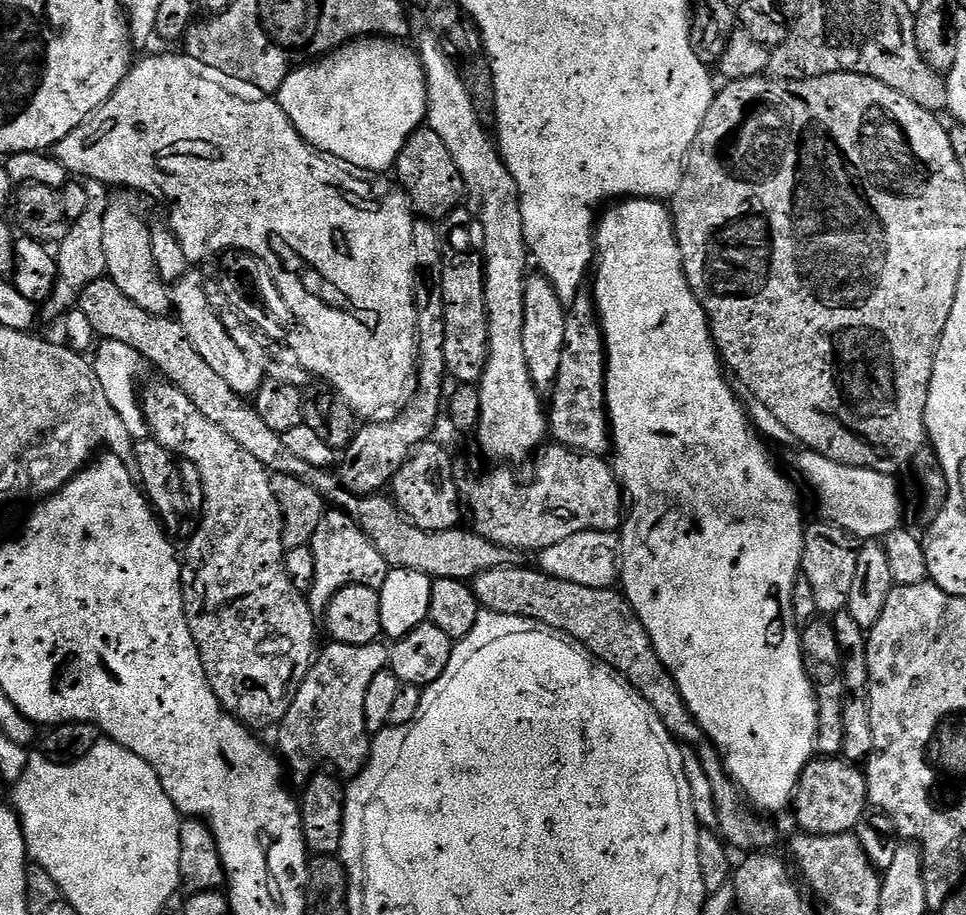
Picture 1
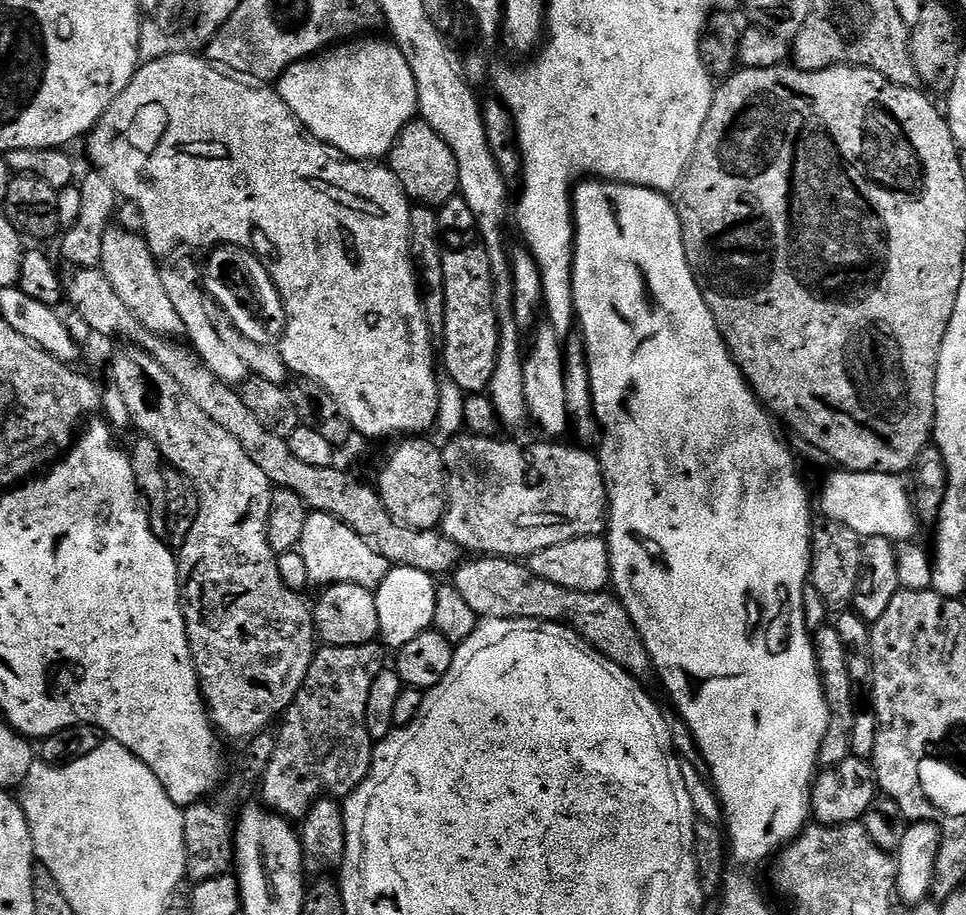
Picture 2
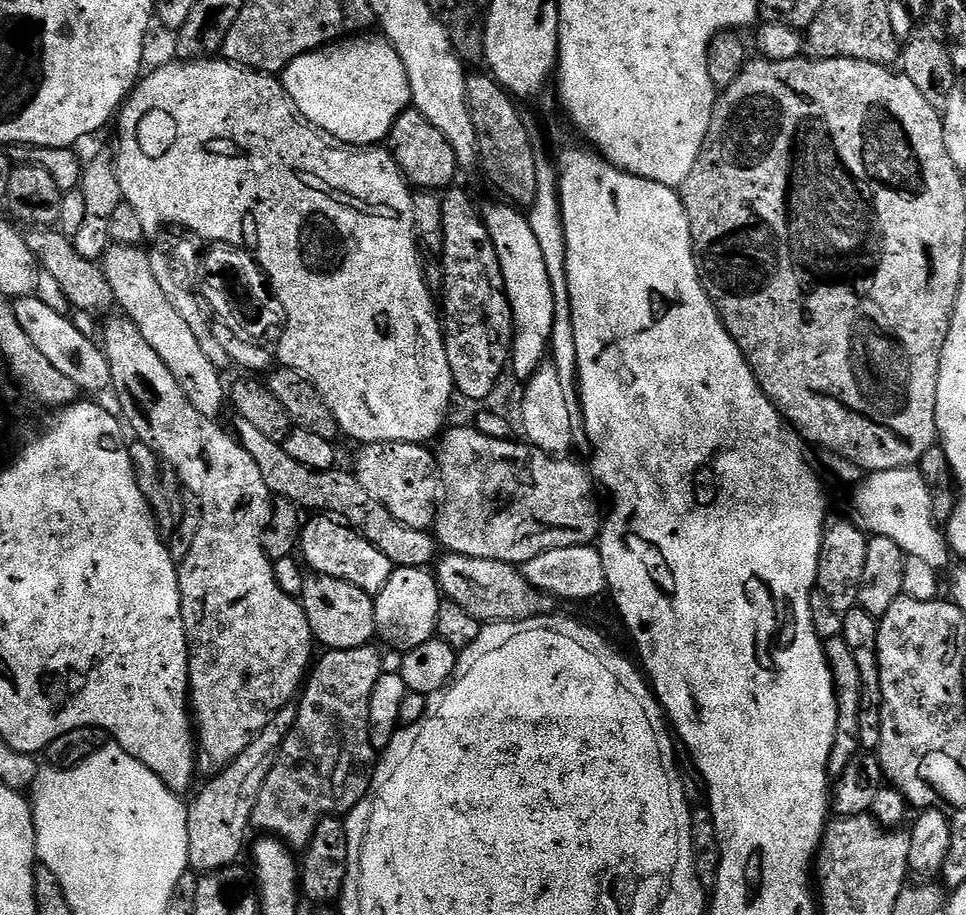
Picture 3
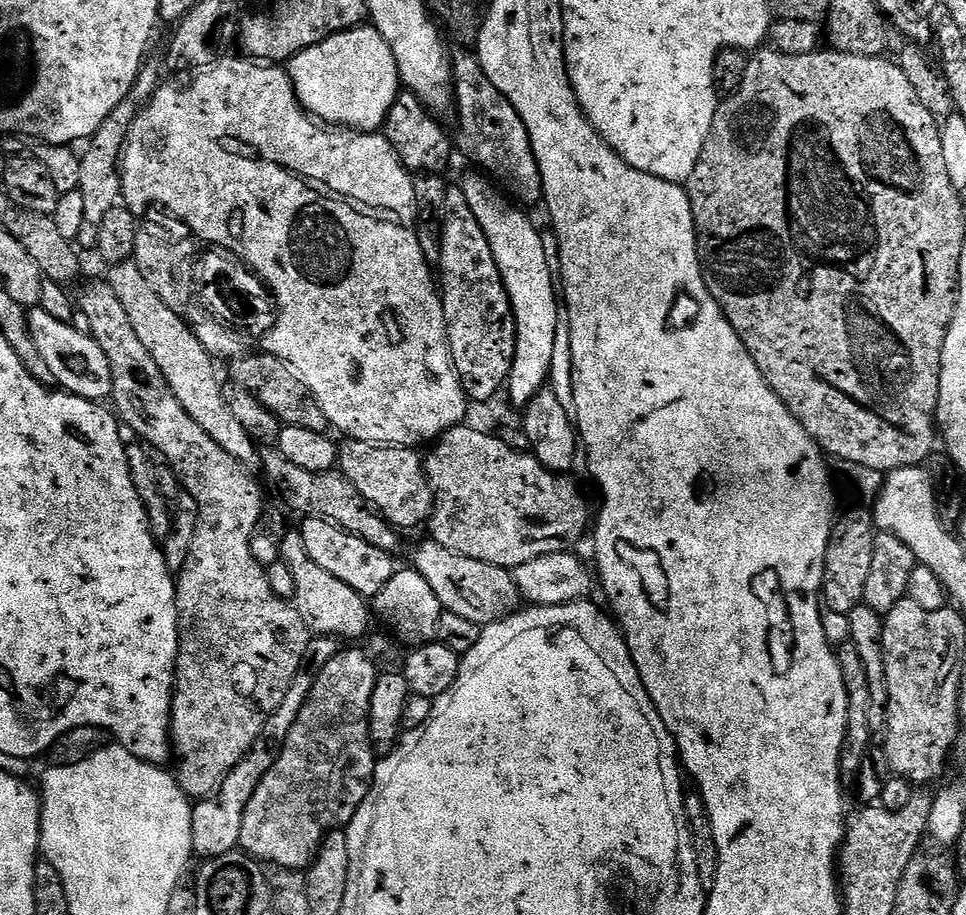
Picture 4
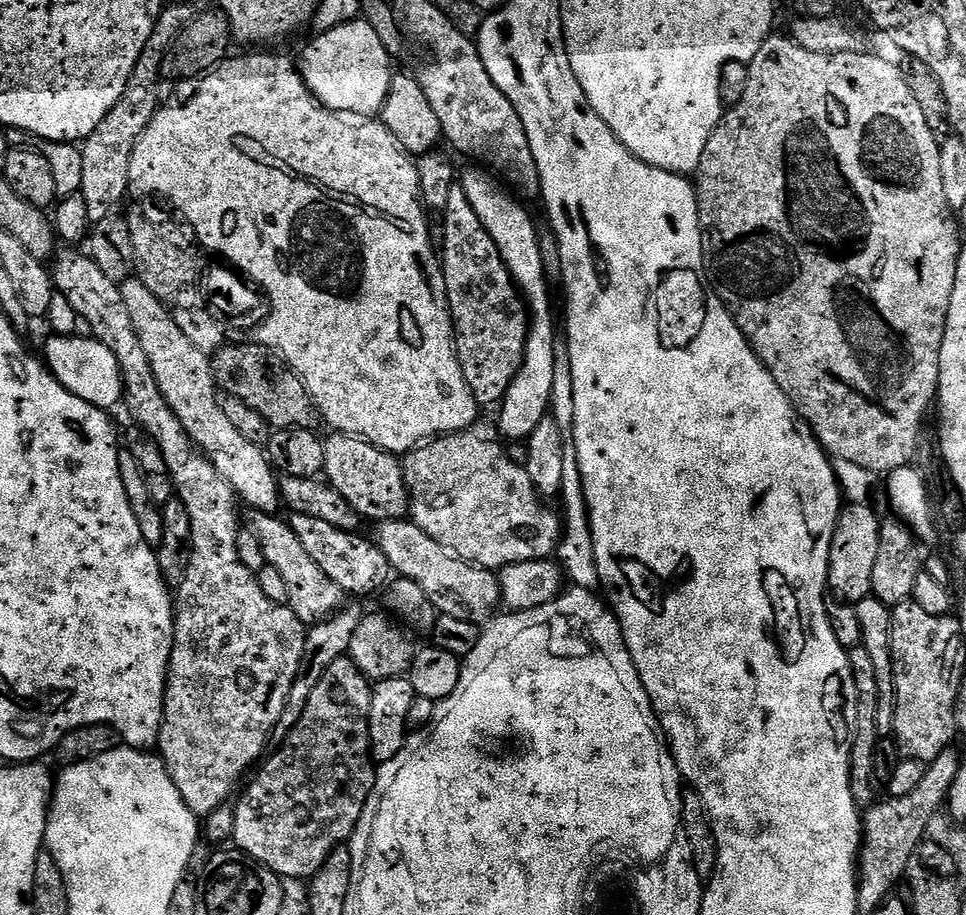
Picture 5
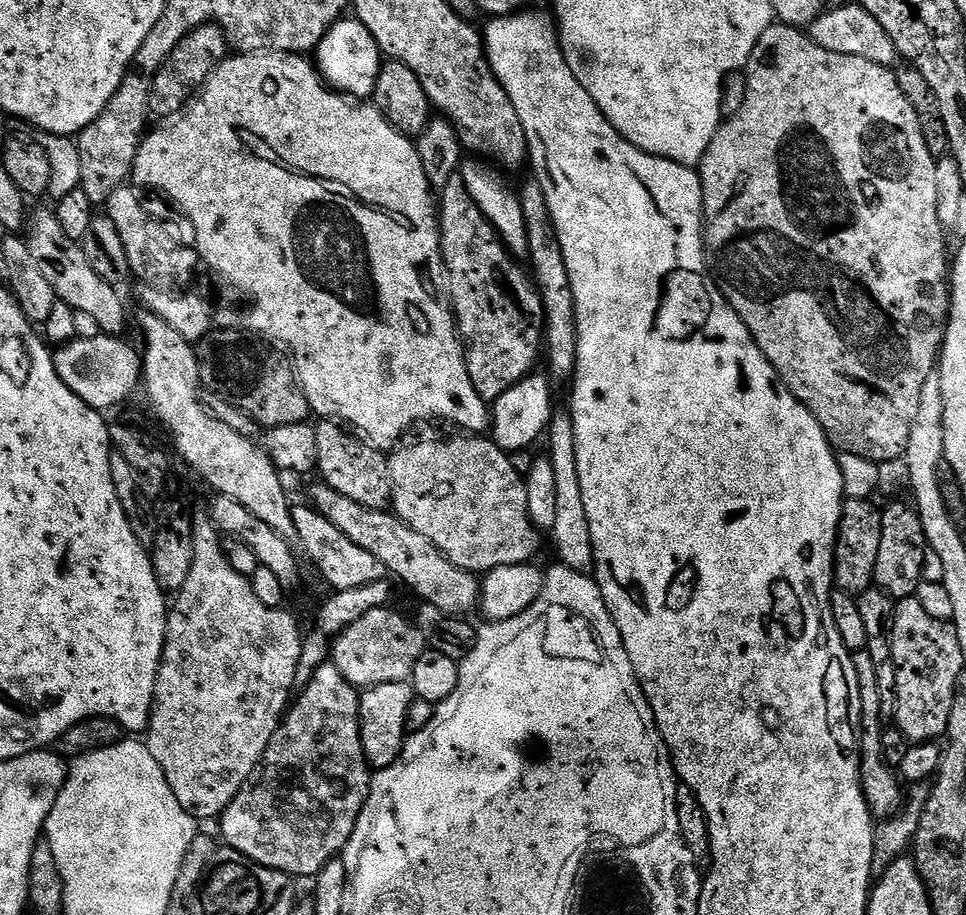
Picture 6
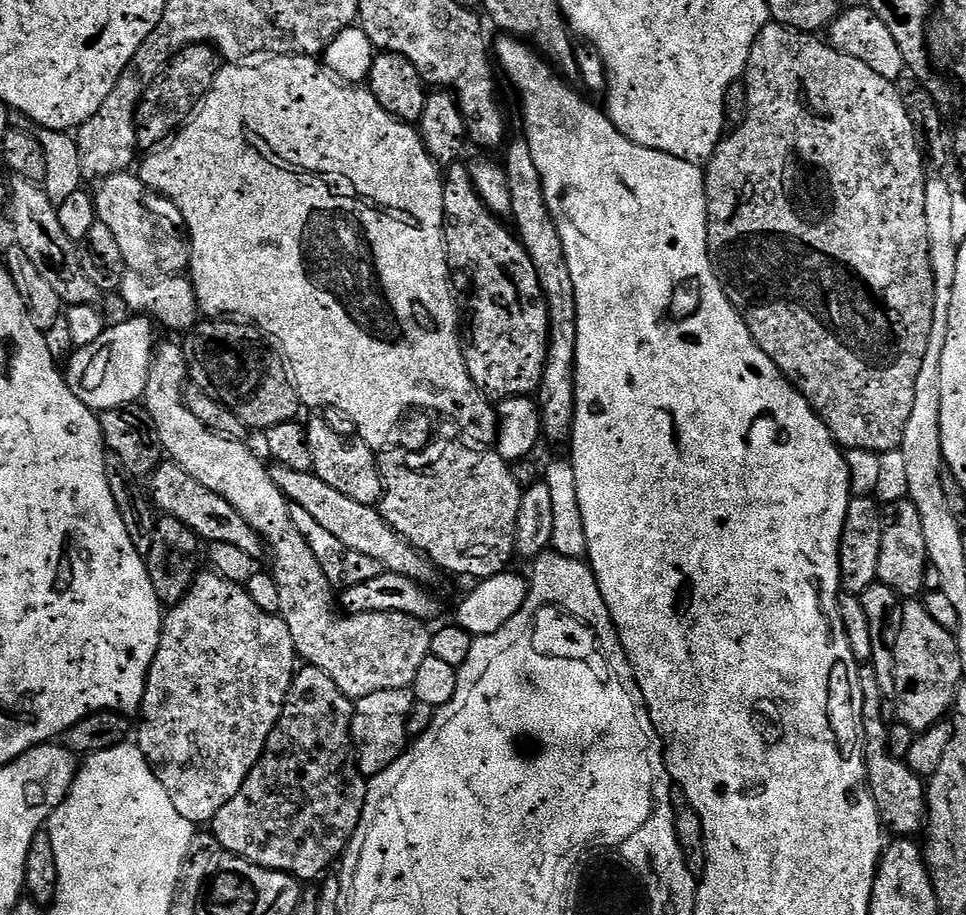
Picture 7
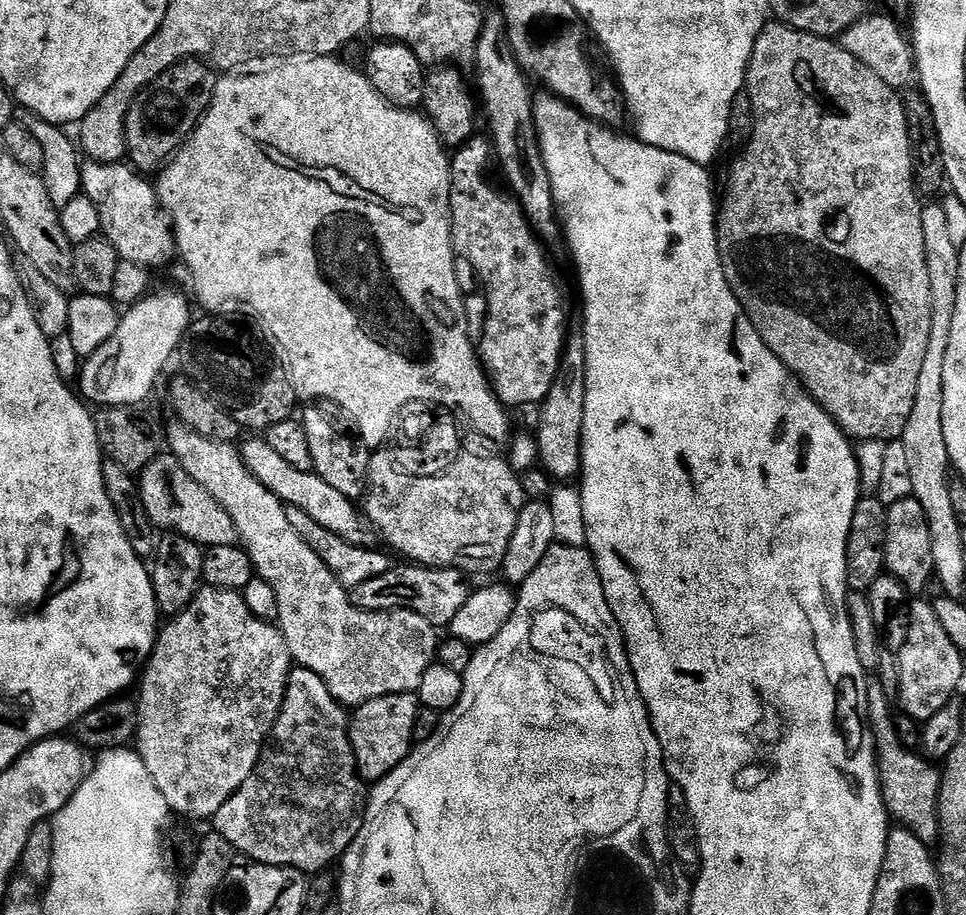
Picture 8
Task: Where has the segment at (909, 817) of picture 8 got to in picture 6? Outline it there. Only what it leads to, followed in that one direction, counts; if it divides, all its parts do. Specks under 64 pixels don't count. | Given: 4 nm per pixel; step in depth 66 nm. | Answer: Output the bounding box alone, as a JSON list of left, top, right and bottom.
[853,650,906,818]

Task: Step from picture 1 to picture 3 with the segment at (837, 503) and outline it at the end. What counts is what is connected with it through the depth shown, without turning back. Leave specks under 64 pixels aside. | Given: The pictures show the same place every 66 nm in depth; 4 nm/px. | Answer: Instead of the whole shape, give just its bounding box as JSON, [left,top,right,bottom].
[855,467,950,570]

